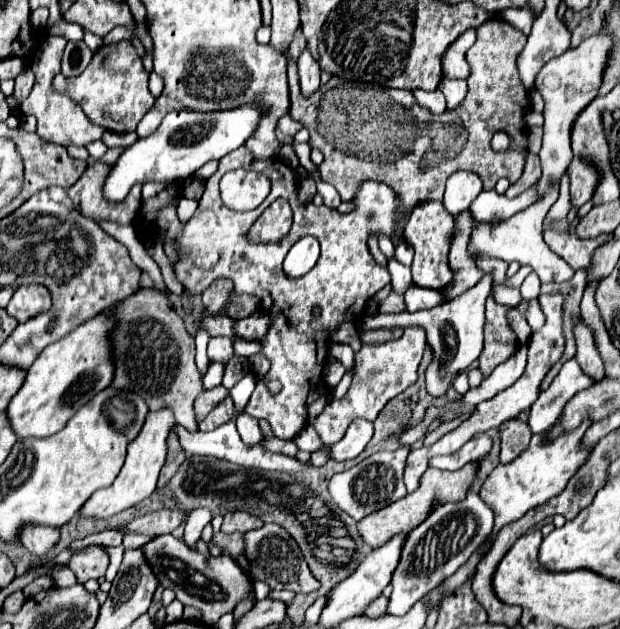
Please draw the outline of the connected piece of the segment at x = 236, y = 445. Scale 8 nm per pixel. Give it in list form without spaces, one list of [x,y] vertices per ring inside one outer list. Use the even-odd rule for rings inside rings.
[[[235,419],[229,421],[229,425],[221,425],[219,429],[211,431],[211,433],[189,433],[185,427],[181,425],[175,425],[173,429],[177,435],[179,435],[179,441],[181,441],[181,447],[189,453],[189,455],[211,455],[211,457],[217,457],[217,459],[225,459],[225,461],[231,461],[235,465],[241,465],[241,467],[255,467],[255,469],[267,469],[267,471],[285,471],[285,473],[297,473],[297,471],[305,471],[307,465],[299,463],[297,459],[293,457],[285,457],[285,455],[279,455],[279,453],[271,453],[259,445],[255,447],[249,447],[241,441],[237,429],[235,429]]]

